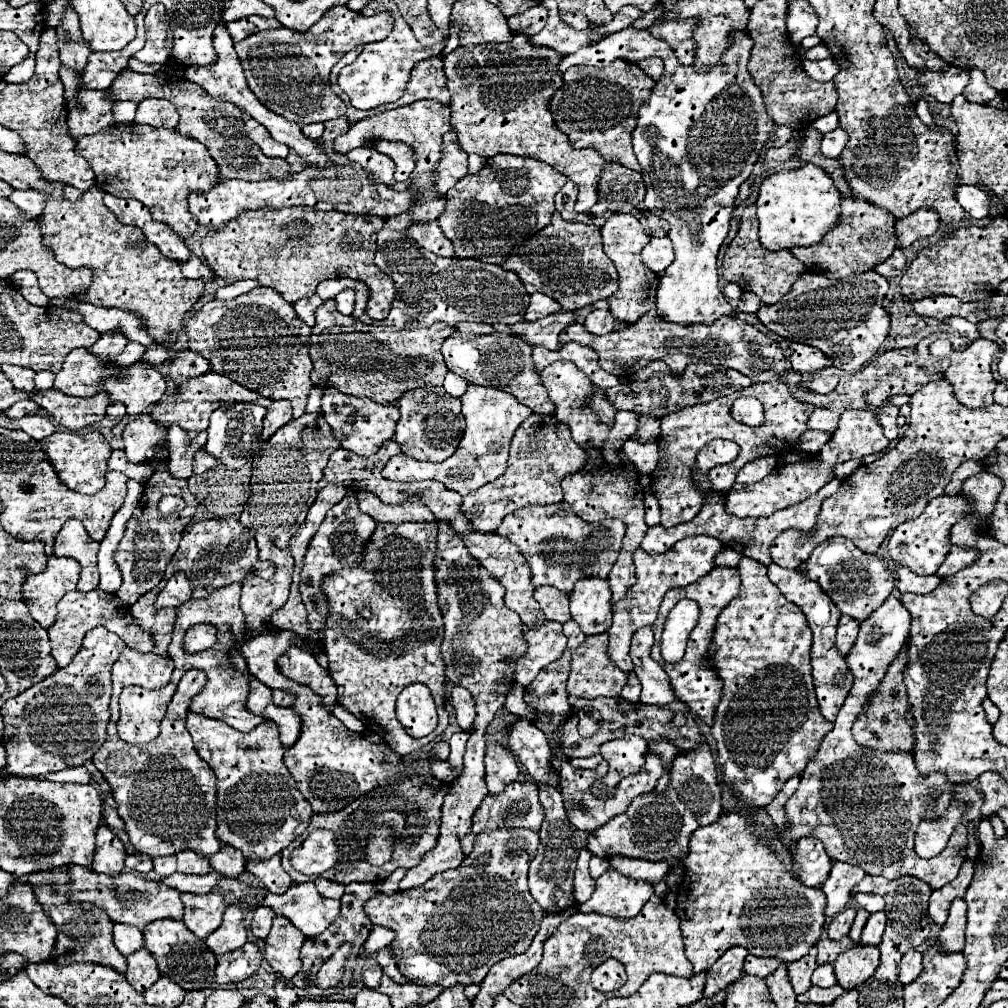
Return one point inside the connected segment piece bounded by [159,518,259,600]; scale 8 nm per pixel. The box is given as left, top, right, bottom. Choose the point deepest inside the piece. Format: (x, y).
(213, 553)

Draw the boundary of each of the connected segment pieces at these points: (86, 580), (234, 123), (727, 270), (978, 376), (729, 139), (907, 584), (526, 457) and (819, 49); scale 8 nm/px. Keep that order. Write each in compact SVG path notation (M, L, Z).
M67 520L59 530L54 543L54 556L71 556L81 564L81 576L77 590L89 592L98 588L97 553L99 542L95 542L79 520Z
M125 68L110 87L111 96L117 101L132 101L140 104L150 97L167 98L177 106L179 124L177 132L183 136L191 136L207 146L211 158L217 162L219 178L241 178L241 180L267 180L267 178L287 178L289 176L289 162L283 158L269 158L265 156L253 140L245 134L245 120L243 112L227 102L209 100L197 84L189 84L189 80L175 78L175 76L151 76L151 74L137 74Z
M755 204L745 206L745 210L741 214L739 232L733 238L733 242L727 246L721 264L723 264L723 276L725 276L727 282L735 282L743 290L749 290L749 292L757 294L763 304L775 304L777 300L781 300L781 296L785 292L789 292L793 280L801 272L805 272L805 266L787 248L783 248L783 250L769 250L769 248L765 248L759 242Z
M979 338L967 346L967 350L955 351L948 339L938 339L929 347L929 351L935 357L949 357L951 364L944 374L945 380L953 384L955 396L961 404L971 408L989 408L993 404L993 390L997 386L993 374L991 374L991 362L995 354L999 354L999 346L995 342L989 342L985 338Z
M629 26L617 34L609 34L589 48L581 48L581 52L565 56L561 62L561 72L575 64L591 64L601 68L617 58L637 63L648 57L658 57L665 62L665 76L661 76L661 80L653 86L651 98L641 106L637 128L633 130L633 150L643 168L641 174L647 186L645 208L663 216L671 224L669 238L673 242L675 260L667 266L665 276L659 280L657 314L675 324L711 324L719 316L733 314L733 306L727 302L717 284L717 252L729 232L739 186L753 174L753 166L759 160L763 144L773 132L773 120L765 112L761 90L753 84L751 74L747 72L751 46L753 40L745 30L733 32L733 46L723 54L721 66L701 74L693 72L691 66L677 64L677 58L669 52L669 46L663 40L653 40L647 30L635 30Z
M897 564L897 568L895 568L895 574L897 574L897 588L899 588L901 594L905 594L905 592L929 594L929 592L933 592L933 590L939 586L939 582L941 582L941 578L935 576L935 574L923 578L923 576L919 576L919 574L907 572L907 568L905 568L905 566L899 566L899 564Z
M533 414L521 428L515 432L509 464L505 476L481 486L477 492L471 492L463 498L463 512L473 522L479 532L495 532L501 520L527 504L555 504L563 500L561 480L567 474L575 474L585 468L589 452L583 450L571 436L569 428L555 420L553 416Z
M817 44L817 46L809 48L809 50L805 50L803 58L805 60L823 60L823 58L827 58L827 46L825 44Z

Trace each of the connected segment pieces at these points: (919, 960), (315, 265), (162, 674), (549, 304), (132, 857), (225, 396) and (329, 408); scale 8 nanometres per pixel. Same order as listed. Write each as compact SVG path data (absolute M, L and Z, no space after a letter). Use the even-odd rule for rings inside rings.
M917 950L905 952L901 964L899 964L899 974L901 974L901 984L911 984L915 978L919 978L923 972L923 956Z
M285 208L277 212L243 212L241 216L233 218L229 224L225 224L221 230L209 232L203 238L203 258L207 260L207 266L225 282L235 280L257 280L261 286L271 286L277 292L283 294L283 298L293 304L301 296L311 296L319 282L327 278L357 278L363 280L369 286L371 298L367 304L367 314L373 320L383 320L391 304L395 300L395 282L373 262L375 256L375 242L377 232L385 226L385 220L379 216L365 216L365 214L343 214L343 212L323 212L315 208Z
M129 646L121 652L121 658L113 664L113 700L123 686L141 686L147 690L159 690L169 684L173 672L173 660L157 656L153 652L141 654Z
M535 292L535 294L531 294L531 302L529 302L529 308L525 312L525 320L539 320L547 314L557 312L557 310L561 310L559 302L555 302L553 298L549 298L541 292Z
M129 854L125 858L125 868L127 870L141 872L141 874L147 874L147 872L151 872L153 862L151 862L151 856L145 856L145 854Z
M205 372L205 376L199 376L197 380L187 380L185 384L179 384L171 396L167 396L165 400L161 400L153 406L151 414L159 424L163 424L167 428L175 422L185 430L205 430L209 424L209 414L215 408L219 408L221 404L233 404L235 402L255 402L255 404L265 406L265 408L269 408L269 404L271 404L269 398L263 398L261 394L221 376L217 372Z
M331 386L325 388L321 410L325 420L333 428L339 444L357 456L371 456L385 440L393 438L397 416L399 416L399 408L395 404L377 404L371 398L357 398Z

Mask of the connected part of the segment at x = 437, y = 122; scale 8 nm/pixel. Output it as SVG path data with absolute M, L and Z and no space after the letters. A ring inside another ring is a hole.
M419 100L419 102L413 102L409 106L385 110L381 114L359 120L357 124L353 124L349 128L347 134L343 134L335 140L335 150L341 154L347 154L349 150L361 146L367 136L377 136L383 140L409 142L409 146L415 150L415 158L417 158L417 166L411 172L411 180L413 180L411 188L421 190L425 200L435 200L439 196L433 196L433 192L429 192L427 188L429 188L429 184L433 184L433 170L437 166L437 160L441 158L441 136L449 130L451 130L449 128L449 108L443 108L443 104L437 104L435 100Z

